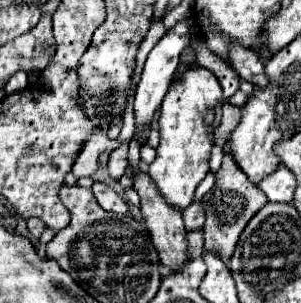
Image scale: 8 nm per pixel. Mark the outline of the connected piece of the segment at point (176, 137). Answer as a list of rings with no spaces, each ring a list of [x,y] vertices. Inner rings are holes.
[[[193,66],[183,70],[183,78],[169,88],[159,114],[161,144],[157,146],[157,158],[149,166],[147,174],[155,182],[163,200],[179,210],[185,210],[195,196],[199,182],[209,172],[209,154],[213,148],[211,126],[203,122],[207,114],[215,114],[217,102],[223,100],[223,90],[215,74],[207,68]]]

